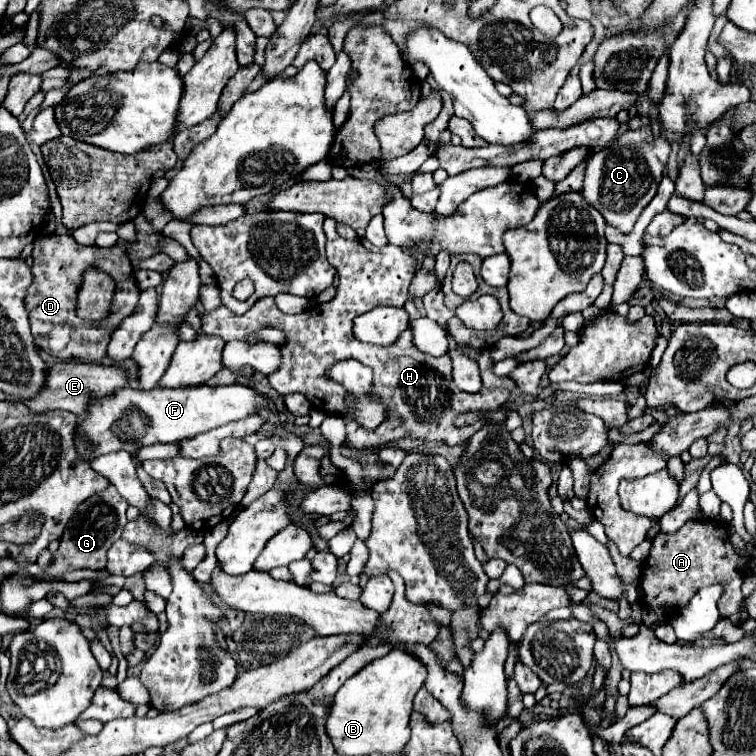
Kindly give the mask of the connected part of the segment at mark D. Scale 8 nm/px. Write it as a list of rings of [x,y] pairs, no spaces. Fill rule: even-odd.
[[[41,236],[33,244],[33,284],[25,296],[25,308],[29,312],[31,334],[35,338],[37,348],[45,350],[49,356],[59,360],[83,360],[83,362],[101,362],[107,352],[107,342],[111,340],[111,332],[123,318],[127,318],[135,310],[140,292],[135,284],[135,272],[129,256],[125,254],[123,240],[119,240],[111,248],[97,248],[97,246],[81,246],[71,236]],[[87,268],[103,270],[105,274],[113,276],[115,294],[109,316],[103,324],[93,320],[83,320],[77,316],[77,292],[79,282]]]

